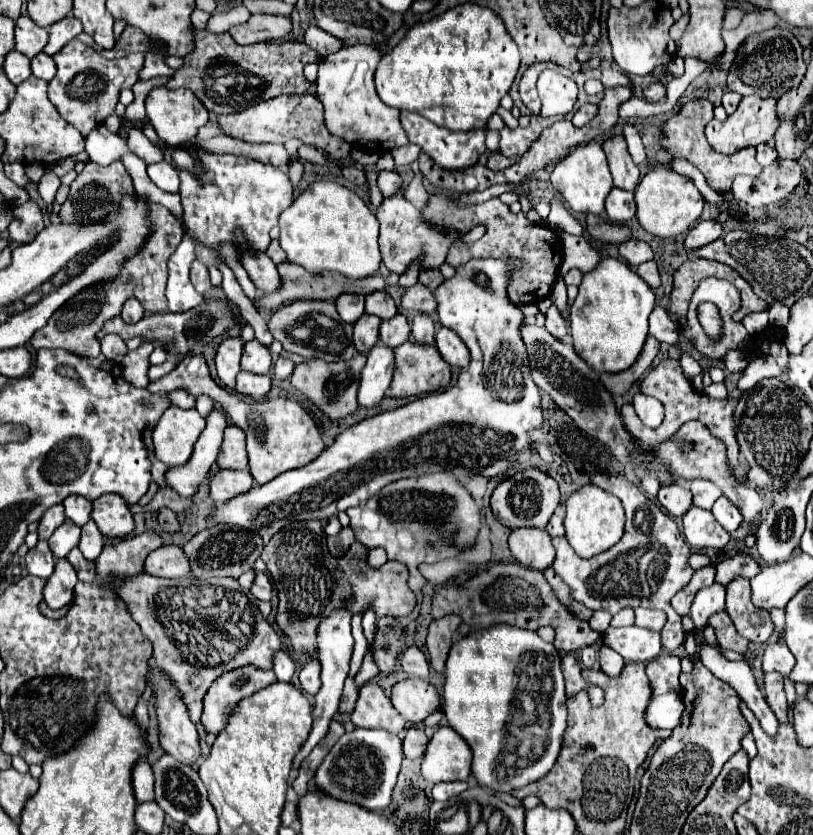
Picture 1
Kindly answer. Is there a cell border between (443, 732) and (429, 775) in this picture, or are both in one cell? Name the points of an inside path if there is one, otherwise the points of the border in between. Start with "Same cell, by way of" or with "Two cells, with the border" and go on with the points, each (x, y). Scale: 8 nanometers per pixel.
Same cell, by way of (440, 754)

